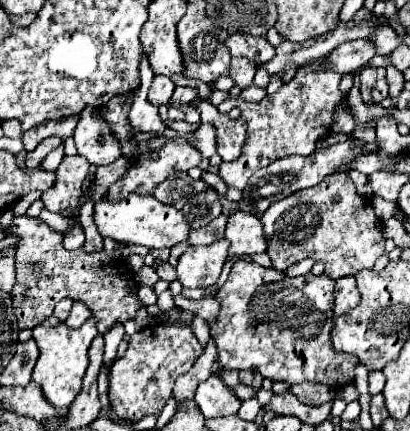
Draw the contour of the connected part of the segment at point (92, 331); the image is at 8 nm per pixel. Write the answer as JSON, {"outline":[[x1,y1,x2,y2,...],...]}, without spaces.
{"outline":[[52,315,44,320,44,324,38,324,32,332,40,350,38,362,32,372,32,380,40,384,46,400,54,408,68,408,82,388,82,376,88,368,88,348,94,336,98,334,96,318,90,316,80,328,66,328,63,322]]}

